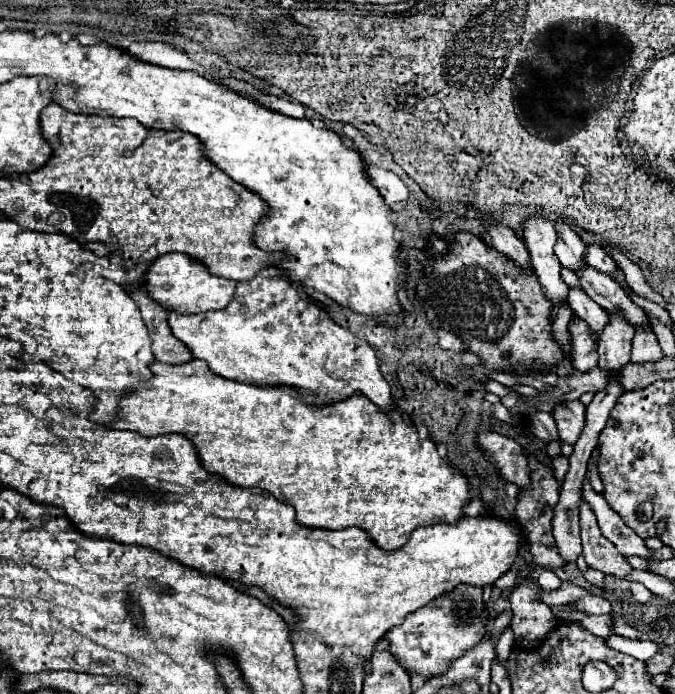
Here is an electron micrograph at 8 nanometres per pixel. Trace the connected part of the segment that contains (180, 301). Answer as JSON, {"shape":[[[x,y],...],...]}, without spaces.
{"shape":[[[164,253],[162,257],[158,257],[156,263],[148,267],[142,283],[156,303],[160,303],[166,311],[176,311],[180,315],[222,309],[232,301],[236,289],[234,281],[210,275],[210,271],[202,263],[196,263],[180,253]]]}

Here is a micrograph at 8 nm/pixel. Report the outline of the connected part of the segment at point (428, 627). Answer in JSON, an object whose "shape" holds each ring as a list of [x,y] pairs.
{"shape":[[[460,585],[450,595],[438,597],[426,607],[410,613],[404,623],[392,627],[384,639],[390,641],[390,653],[402,667],[406,667],[406,671],[436,677],[442,675],[460,657],[460,653],[466,653],[484,639],[484,627],[486,623],[482,589],[472,585]]]}

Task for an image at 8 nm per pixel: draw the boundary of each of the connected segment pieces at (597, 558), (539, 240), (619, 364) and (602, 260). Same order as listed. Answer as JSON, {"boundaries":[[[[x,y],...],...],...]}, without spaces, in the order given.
{"boundaries":[[[[582,501],[582,511],[580,511],[580,527],[582,527],[584,561],[588,563],[588,567],[598,569],[606,575],[614,575],[614,577],[626,577],[632,571],[628,561],[600,533],[594,513],[590,511],[590,507],[584,501]]],[[[530,217],[522,223],[522,239],[530,251],[530,263],[536,271],[544,293],[558,307],[568,297],[568,285],[560,279],[560,263],[554,255],[556,231],[552,221],[544,217]]],[[[610,313],[606,331],[598,335],[598,367],[604,371],[618,371],[630,363],[634,327],[624,319],[622,313]]],[[[586,245],[586,263],[602,273],[612,273],[618,267],[600,245]]]]}

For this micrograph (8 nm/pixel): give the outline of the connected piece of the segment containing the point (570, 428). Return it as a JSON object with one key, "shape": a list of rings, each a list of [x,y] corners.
{"shape":[[[564,401],[554,407],[552,415],[558,425],[560,441],[574,445],[584,427],[584,405],[580,401]]]}

